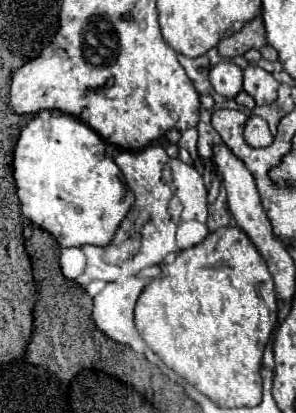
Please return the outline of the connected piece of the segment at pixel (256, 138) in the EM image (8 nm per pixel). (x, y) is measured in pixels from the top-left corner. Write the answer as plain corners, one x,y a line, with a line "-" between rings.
260,116
248,118
246,128
244,128
244,138
252,148
258,148
258,144
272,144
272,140
274,140
268,130
266,120

